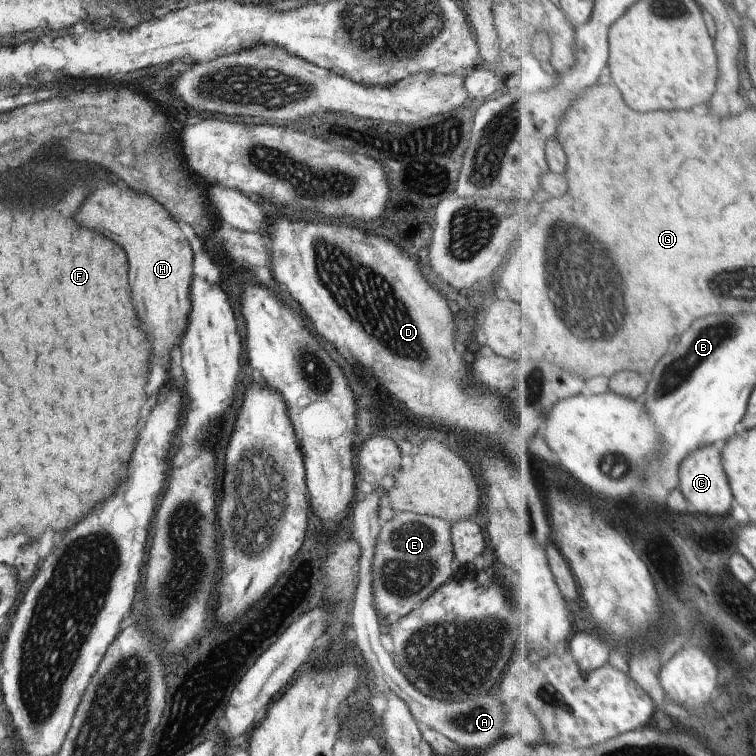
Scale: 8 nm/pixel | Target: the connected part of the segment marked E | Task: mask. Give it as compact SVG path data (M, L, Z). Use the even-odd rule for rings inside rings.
M398 511L388 521L380 524L376 536L374 555L371 563L372 591L375 608L379 617L390 619L388 614L403 616L417 608L437 587L449 580L456 567L450 541L450 523L439 517L417 515L409 511Z

